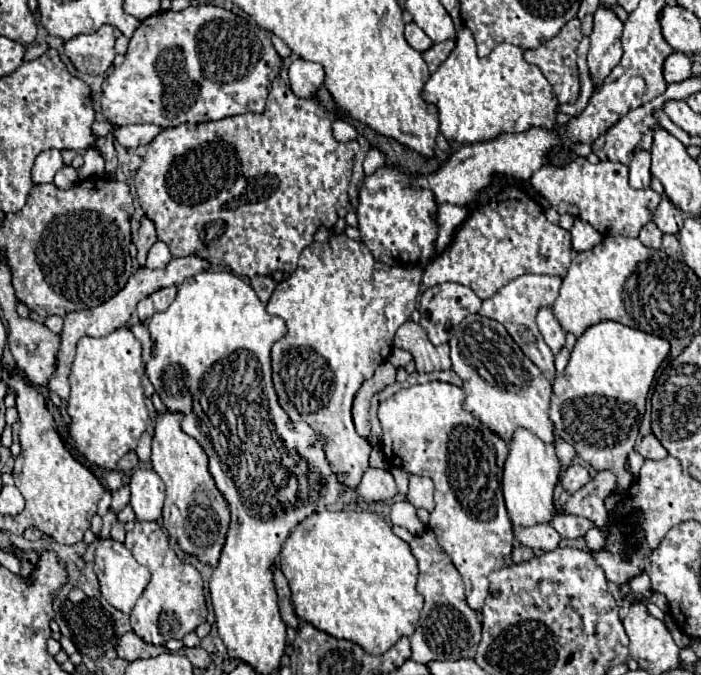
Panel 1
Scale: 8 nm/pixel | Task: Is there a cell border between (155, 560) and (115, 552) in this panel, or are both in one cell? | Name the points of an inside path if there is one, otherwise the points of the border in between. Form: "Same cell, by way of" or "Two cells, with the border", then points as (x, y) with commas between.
Two cells, with the border (124, 543), (126, 548), (132, 551), (134, 558), (140, 564), (146, 565), (151, 574), (150, 583), (136, 602), (132, 613), (128, 616)

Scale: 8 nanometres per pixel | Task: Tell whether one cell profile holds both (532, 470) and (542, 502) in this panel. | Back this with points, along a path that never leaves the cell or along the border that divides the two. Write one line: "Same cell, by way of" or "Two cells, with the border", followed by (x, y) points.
Same cell, by way of (542, 486)

